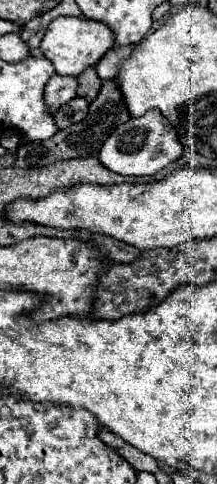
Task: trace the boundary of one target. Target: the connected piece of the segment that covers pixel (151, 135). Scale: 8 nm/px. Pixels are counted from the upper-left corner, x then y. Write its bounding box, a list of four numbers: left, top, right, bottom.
[98,109,182,177]

